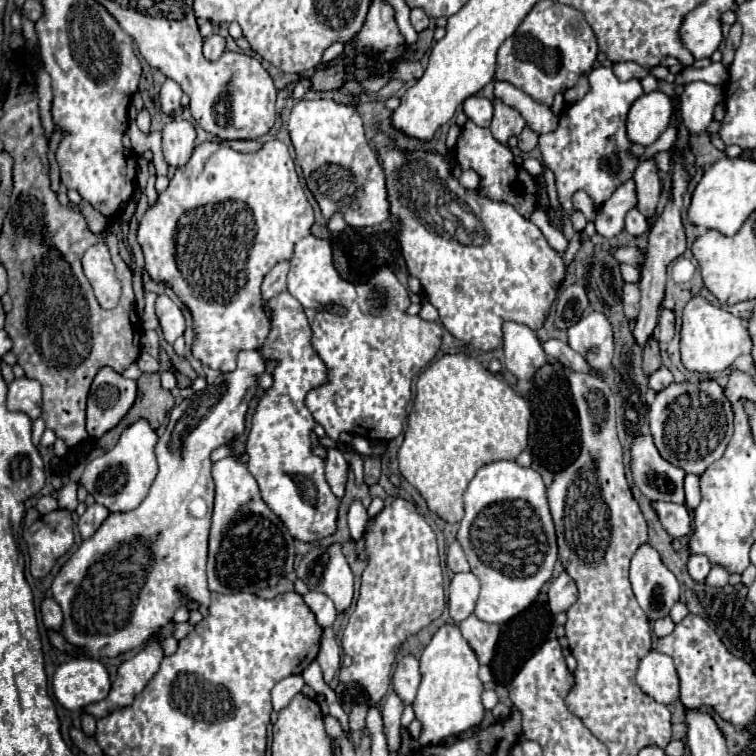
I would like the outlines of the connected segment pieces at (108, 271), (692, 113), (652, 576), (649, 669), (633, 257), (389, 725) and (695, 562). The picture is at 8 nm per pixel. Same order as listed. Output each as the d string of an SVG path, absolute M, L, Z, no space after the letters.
M104 241L92 245L82 257L84 273L94 289L94 295L104 309L114 309L120 299L120 281L116 279L114 265Z
M694 81L684 87L684 93L680 95L680 115L690 133L698 135L706 131L712 121L714 107L722 97L722 87L704 81Z
M642 545L632 557L630 583L638 605L650 621L666 617L680 597L676 577L664 567L658 551L650 545Z
M650 651L638 665L636 673L638 687L658 703L670 705L680 695L680 681L672 659L664 653Z
M620 247L614 251L614 257L620 261L620 263L628 263L636 269L642 269L644 263L642 263L642 251L638 247Z
M390 693L382 707L382 723L384 723L384 735L388 743L388 751L396 753L400 749L402 737L400 737L400 715L404 711L404 703L396 693Z
M692 555L688 559L688 573L696 583L702 583L710 571L710 561L704 555Z

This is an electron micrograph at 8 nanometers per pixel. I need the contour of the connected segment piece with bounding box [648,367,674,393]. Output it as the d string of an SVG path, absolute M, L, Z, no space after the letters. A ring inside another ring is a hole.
M660 367L652 377L650 377L650 389L654 389L656 393L658 391L662 391L662 387L668 387L670 383L672 383L674 379L672 379L672 373L666 369L666 367Z

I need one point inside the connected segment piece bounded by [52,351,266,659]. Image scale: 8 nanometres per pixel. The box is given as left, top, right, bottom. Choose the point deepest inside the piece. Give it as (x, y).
(141, 565)

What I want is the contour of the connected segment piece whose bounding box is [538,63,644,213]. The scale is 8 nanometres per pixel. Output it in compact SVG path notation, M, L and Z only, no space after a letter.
M598 65L588 75L590 89L584 99L566 107L560 115L558 127L552 133L540 135L540 149L546 167L556 175L556 189L560 205L572 213L572 195L582 189L588 197L600 205L604 203L624 181L632 179L638 159L630 155L630 141L626 137L626 115L630 105L644 93L638 79L626 83L618 81L612 67Z

